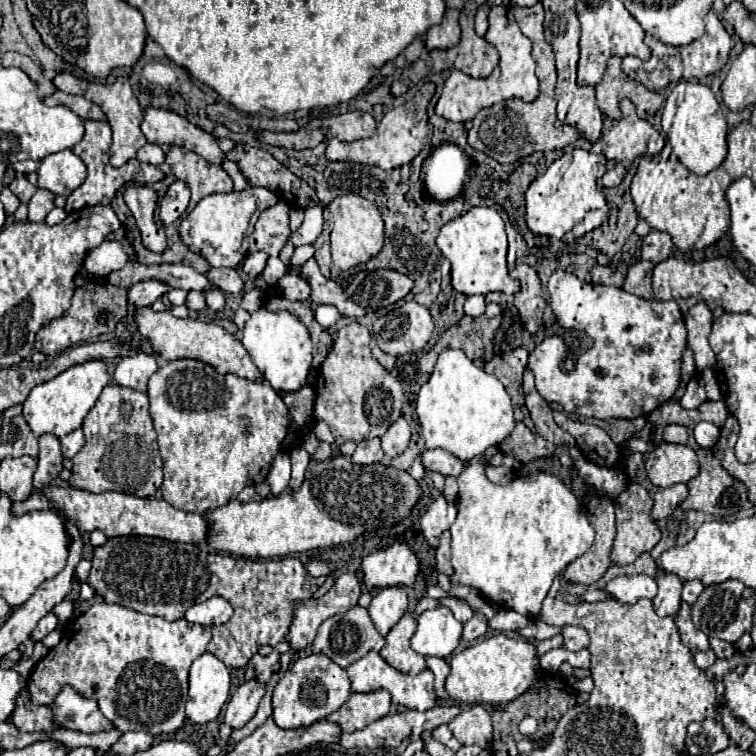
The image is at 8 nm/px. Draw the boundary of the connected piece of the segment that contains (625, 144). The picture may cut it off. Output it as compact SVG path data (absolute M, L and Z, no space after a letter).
M624 99L620 103L620 109L622 109L622 119L614 123L614 127L610 129L610 133L606 135L604 139L604 155L608 161L614 161L614 169L606 171L606 175L602 177L602 183L604 187L616 187L620 185L622 177L626 175L626 171L630 169L630 165L634 163L636 157L642 157L642 155L654 155L654 153L660 153L662 147L664 147L664 137L644 119L640 119L634 111L634 105L632 101Z

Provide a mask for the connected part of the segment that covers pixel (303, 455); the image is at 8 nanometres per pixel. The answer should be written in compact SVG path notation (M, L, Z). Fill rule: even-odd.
M298 447L298 449L294 449L290 453L290 459L292 459L292 479L290 479L290 487L296 491L296 489L300 489L302 481L304 481L304 473L306 473L310 455L306 453L304 447Z

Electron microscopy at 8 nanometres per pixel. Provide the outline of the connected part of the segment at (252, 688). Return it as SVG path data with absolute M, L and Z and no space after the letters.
M256 679L242 683L234 695L230 697L224 713L224 723L232 729L242 729L256 713L260 699L264 697L266 687L260 685Z

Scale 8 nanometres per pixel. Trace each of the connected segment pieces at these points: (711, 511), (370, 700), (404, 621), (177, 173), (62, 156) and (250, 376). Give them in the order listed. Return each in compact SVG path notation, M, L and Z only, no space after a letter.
M698 449L698 459L700 459L700 473L698 473L698 477L694 477L686 483L688 485L688 497L680 503L680 507L684 511L688 511L688 509L702 511L702 513L708 513L712 517L726 517L726 515L740 511L742 505L748 501L746 487L722 469L718 459L708 449Z
M386 689L374 693L352 693L352 697L326 719L342 727L344 733L354 733L374 723L376 719L388 715L390 711L390 693Z
M404 615L386 635L386 647L380 651L380 657L392 665L394 669L408 673L408 675L418 675L422 669L426 669L424 657L412 651L410 647L410 637L416 631L416 619L412 615Z
M166 145L166 163L172 167L172 175L190 187L190 203L181 219L189 215L202 197L212 193L232 193L232 179L228 173L222 167L206 163L196 153L184 151L176 145Z
M70 149L52 153L40 161L38 187L52 191L54 195L68 197L76 187L84 183L86 165Z
M150 307L136 309L134 317L136 317L136 325L138 325L140 335L144 335L146 339L152 339L152 347L160 355L162 361L174 361L174 359L184 359L184 357L198 359L202 363L212 365L222 375L234 373L234 375L244 377L248 381L256 381L256 383L264 381L262 373L256 369L256 365L248 357L248 351L244 349L240 339L236 339L232 333L228 333L224 327L220 327L216 323L202 323L202 321L190 319L190 317L178 319L170 311L156 313Z

